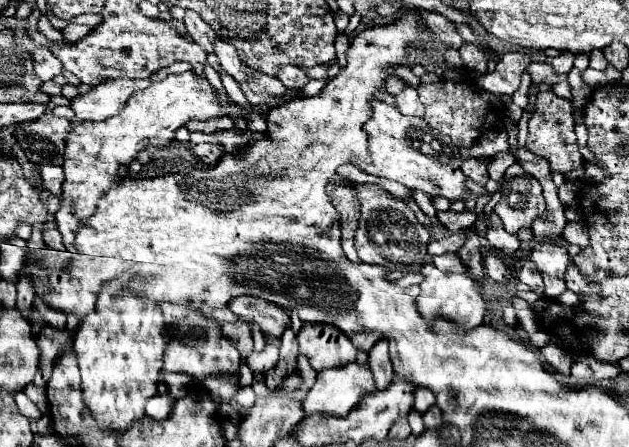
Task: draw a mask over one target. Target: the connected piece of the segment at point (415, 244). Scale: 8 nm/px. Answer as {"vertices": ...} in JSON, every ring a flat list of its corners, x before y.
{"vertices":[[359,184,361,218,355,232,355,248,365,264,379,264,389,270,401,270,403,266,423,266,427,264,427,244,431,240,429,230,417,222,415,212,401,200,389,198,381,186]]}

